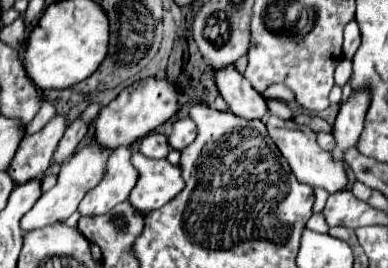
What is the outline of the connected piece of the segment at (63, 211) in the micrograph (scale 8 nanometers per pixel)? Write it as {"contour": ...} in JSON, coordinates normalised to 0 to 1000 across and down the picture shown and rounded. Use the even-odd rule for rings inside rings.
{"contour":[[[237,530],[227,545],[216,545],[211,560],[201,560],[149,642],[149,679],[134,709],[113,716],[98,754],[77,776],[77,791],[57,813],[57,858],[62,866],[77,866],[77,858],[93,858],[93,851],[108,851],[108,843],[124,843],[124,836],[139,836],[139,828],[155,828],[165,813],[175,813],[186,791],[196,791],[201,776],[201,754],[216,739],[216,724],[227,709],[237,709],[258,672],[263,672],[263,649],[273,642],[273,604],[284,590],[289,560],[284,552],[258,552],[253,530]]]}

